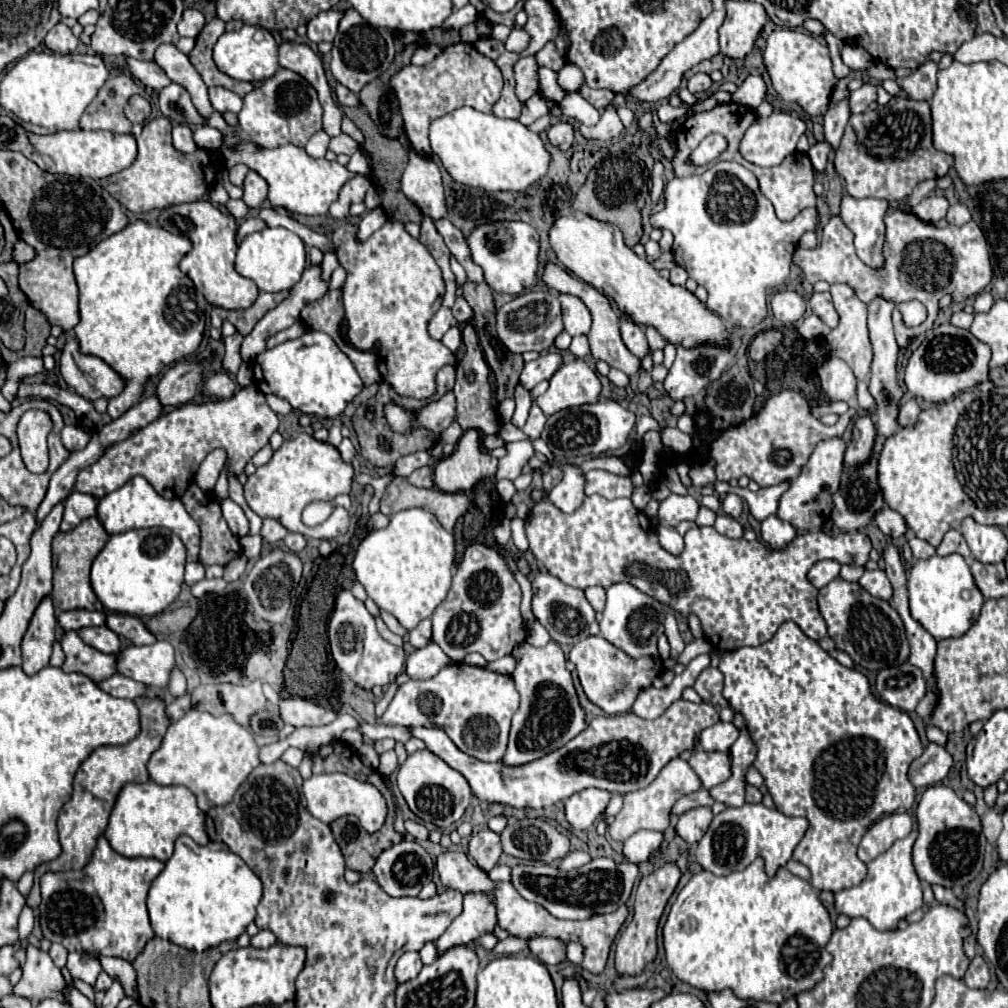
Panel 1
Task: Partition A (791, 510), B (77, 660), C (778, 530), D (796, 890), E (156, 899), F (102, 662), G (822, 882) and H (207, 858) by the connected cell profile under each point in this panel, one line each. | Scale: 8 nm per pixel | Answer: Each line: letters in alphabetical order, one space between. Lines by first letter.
A
B F
C
D
E H
G

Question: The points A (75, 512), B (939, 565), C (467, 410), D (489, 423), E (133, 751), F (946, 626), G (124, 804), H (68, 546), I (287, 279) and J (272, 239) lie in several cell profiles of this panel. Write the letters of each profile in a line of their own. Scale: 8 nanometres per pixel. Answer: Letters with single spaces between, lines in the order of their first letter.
A
B F
C D
E
G
H
I J

